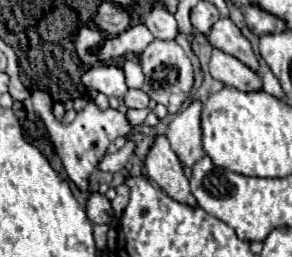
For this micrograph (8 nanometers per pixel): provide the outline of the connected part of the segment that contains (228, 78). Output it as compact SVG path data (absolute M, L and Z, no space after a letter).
M214 49L212 61L210 61L210 73L214 79L222 81L224 85L236 87L238 91L260 91L262 89L262 77L246 67L242 61L236 57Z

